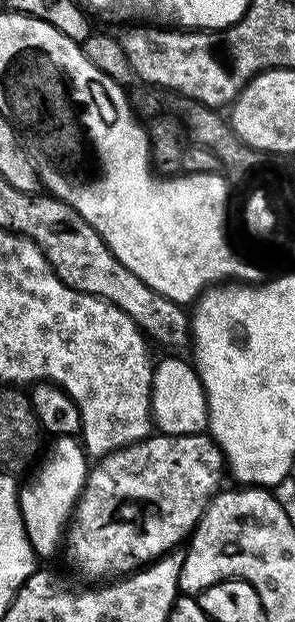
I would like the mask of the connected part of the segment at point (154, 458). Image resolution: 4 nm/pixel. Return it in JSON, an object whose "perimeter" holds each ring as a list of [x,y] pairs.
{"perimeter":[[[156,432],[132,446],[123,446],[121,450],[104,455],[89,469],[63,535],[62,550],[68,553],[73,568],[81,570],[88,578],[108,580],[139,570],[141,566],[163,558],[169,550],[177,549],[191,535],[214,495],[221,489],[223,478],[226,478],[224,453],[207,432]]]}

